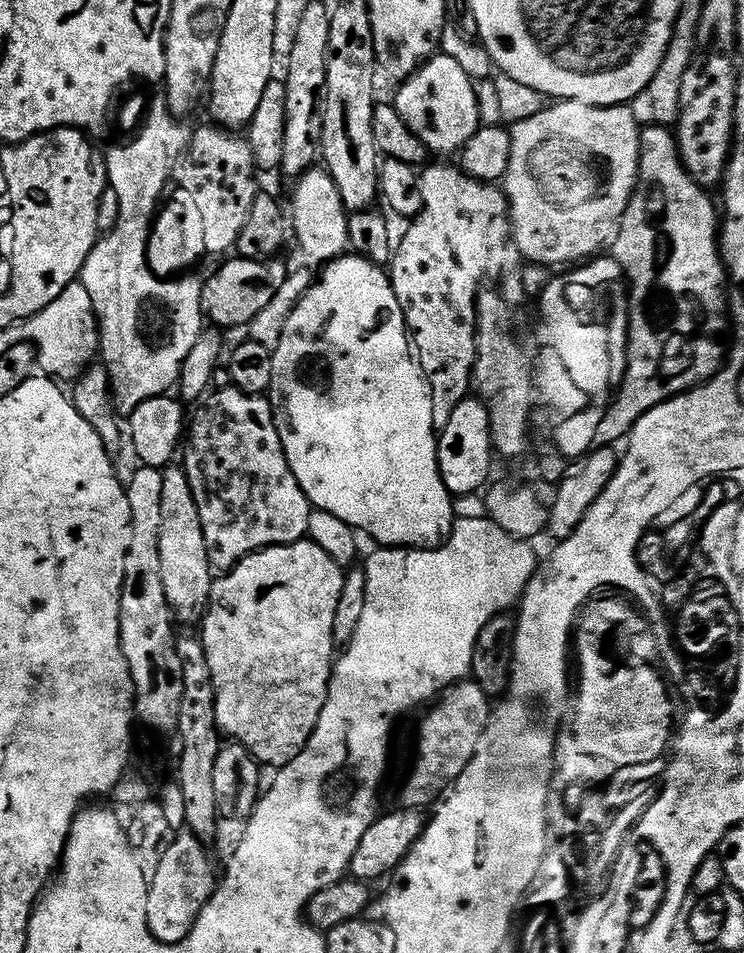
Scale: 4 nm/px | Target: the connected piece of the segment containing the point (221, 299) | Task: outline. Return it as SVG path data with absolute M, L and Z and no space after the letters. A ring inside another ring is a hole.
M235 258L236 260L225 259L220 269L204 280L204 290L202 292L202 310L205 321L209 325L220 328L240 328L250 326L262 310L282 290L282 282L290 275L290 268L283 264L283 259L275 260L246 260Z

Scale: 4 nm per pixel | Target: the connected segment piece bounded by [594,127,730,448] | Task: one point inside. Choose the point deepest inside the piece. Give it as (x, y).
(667, 244)

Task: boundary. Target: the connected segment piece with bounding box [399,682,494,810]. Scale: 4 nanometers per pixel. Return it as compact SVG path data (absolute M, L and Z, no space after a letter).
M461 682L447 688L423 713L425 716L420 724L420 741L416 744L416 765L400 796L399 803L403 807L424 810L427 804L435 805L464 773L478 750L478 738L482 738L492 718L494 708L488 704L491 704L490 697L476 682Z

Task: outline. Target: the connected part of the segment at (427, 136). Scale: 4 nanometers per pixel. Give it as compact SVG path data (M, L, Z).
M443 54L433 56L410 79L403 81L397 88L400 89L396 92L394 107L404 120L404 125L427 146L429 153L459 153L464 144L470 142L470 138L474 138L474 134L482 127L477 85L452 57Z

